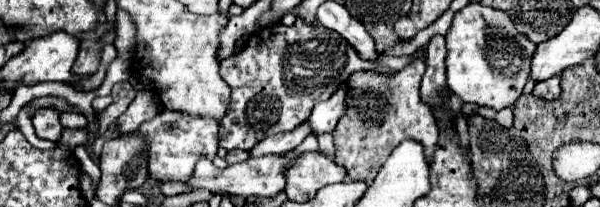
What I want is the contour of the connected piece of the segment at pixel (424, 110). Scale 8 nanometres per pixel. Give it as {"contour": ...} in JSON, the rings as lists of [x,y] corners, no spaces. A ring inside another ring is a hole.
{"contour":[[[420,47],[416,49],[416,53],[412,55],[412,61],[402,71],[390,73],[390,75],[378,73],[378,71],[358,71],[348,77],[348,81],[344,83],[344,89],[348,93],[346,113],[340,117],[334,129],[334,147],[336,147],[334,161],[348,171],[348,179],[370,183],[378,175],[388,153],[402,139],[408,139],[408,137],[420,139],[424,149],[428,149],[428,159],[432,161],[432,149],[436,147],[436,141],[438,141],[438,129],[436,129],[436,119],[432,115],[432,109],[422,101],[422,95],[420,95],[420,77],[424,75],[424,71],[426,71],[426,57],[424,57],[424,49]]]}

